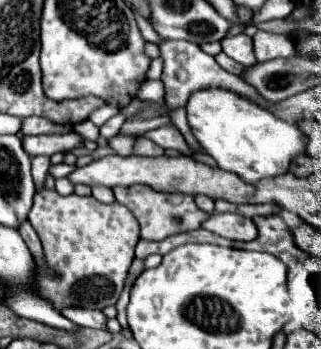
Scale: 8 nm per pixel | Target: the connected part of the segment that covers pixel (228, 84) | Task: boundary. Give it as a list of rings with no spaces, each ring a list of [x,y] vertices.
[[[160,39],[158,43],[160,47],[160,53],[162,53],[162,59],[164,59],[164,73],[162,73],[162,83],[166,87],[166,105],[170,109],[174,107],[184,107],[190,93],[198,91],[198,89],[204,89],[204,87],[222,87],[222,89],[230,89],[230,91],[236,91],[240,95],[246,95],[248,99],[260,103],[262,107],[268,107],[268,103],[262,99],[262,95],[250,87],[242,77],[238,75],[232,75],[228,71],[224,71],[212,55],[204,53],[198,45],[190,43],[190,41],[170,41],[170,39]]]

